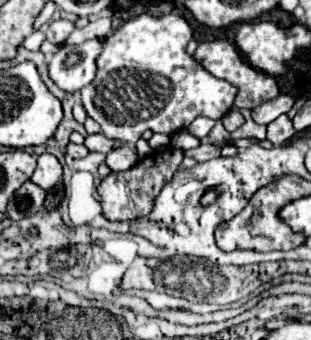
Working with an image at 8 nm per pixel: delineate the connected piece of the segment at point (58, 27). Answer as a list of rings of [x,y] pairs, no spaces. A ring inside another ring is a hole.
[[[56,19],[50,23],[48,31],[46,31],[46,39],[58,47],[62,47],[66,43],[66,39],[70,37],[70,33],[74,31],[74,23],[64,21],[64,19]]]

